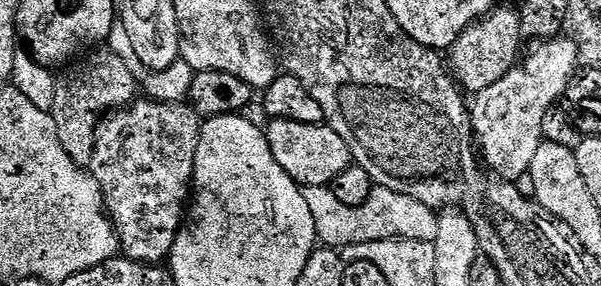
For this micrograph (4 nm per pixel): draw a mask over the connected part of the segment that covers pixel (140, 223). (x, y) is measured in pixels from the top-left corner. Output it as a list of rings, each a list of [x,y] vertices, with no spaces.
[[[134,100],[98,121],[97,134],[93,137],[93,155],[87,163],[87,170],[99,191],[124,257],[146,264],[161,264],[168,259],[169,249],[173,247],[177,231],[187,214],[202,125],[202,119],[188,104],[150,100]]]

